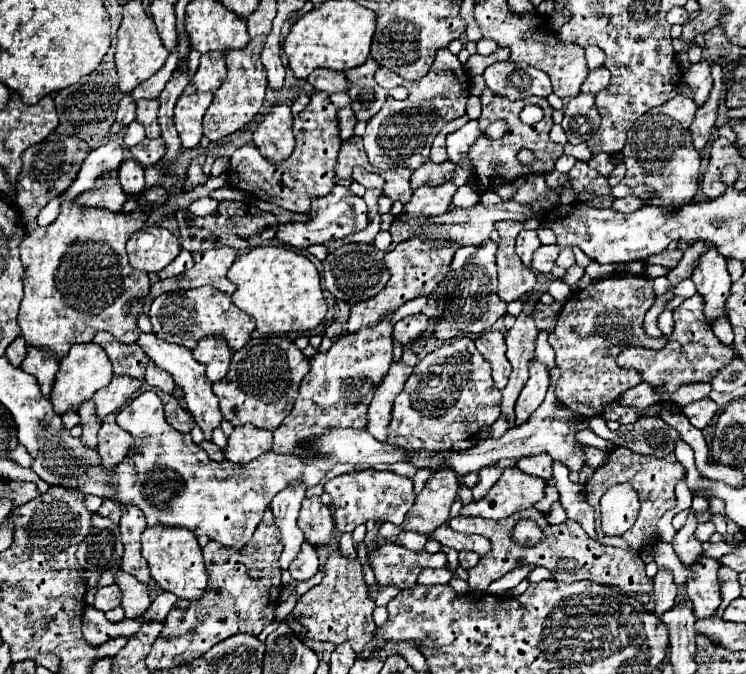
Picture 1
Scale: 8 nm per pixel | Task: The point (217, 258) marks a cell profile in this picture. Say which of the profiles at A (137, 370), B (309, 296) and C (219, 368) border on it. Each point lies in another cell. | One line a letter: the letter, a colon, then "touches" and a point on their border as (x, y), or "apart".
A: apart
B: touches (229, 279)
C: apart

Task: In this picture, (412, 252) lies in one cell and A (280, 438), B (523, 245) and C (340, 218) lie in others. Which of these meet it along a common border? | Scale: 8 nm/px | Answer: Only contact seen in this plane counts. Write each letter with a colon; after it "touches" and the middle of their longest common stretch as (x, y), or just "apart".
A: touches (365, 326)
B: apart
C: apart

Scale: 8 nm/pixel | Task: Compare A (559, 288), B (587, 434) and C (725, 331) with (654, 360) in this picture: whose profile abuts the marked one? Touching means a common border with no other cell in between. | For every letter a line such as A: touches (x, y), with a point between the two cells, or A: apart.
A: apart
B: apart
C: touches (719, 340)

